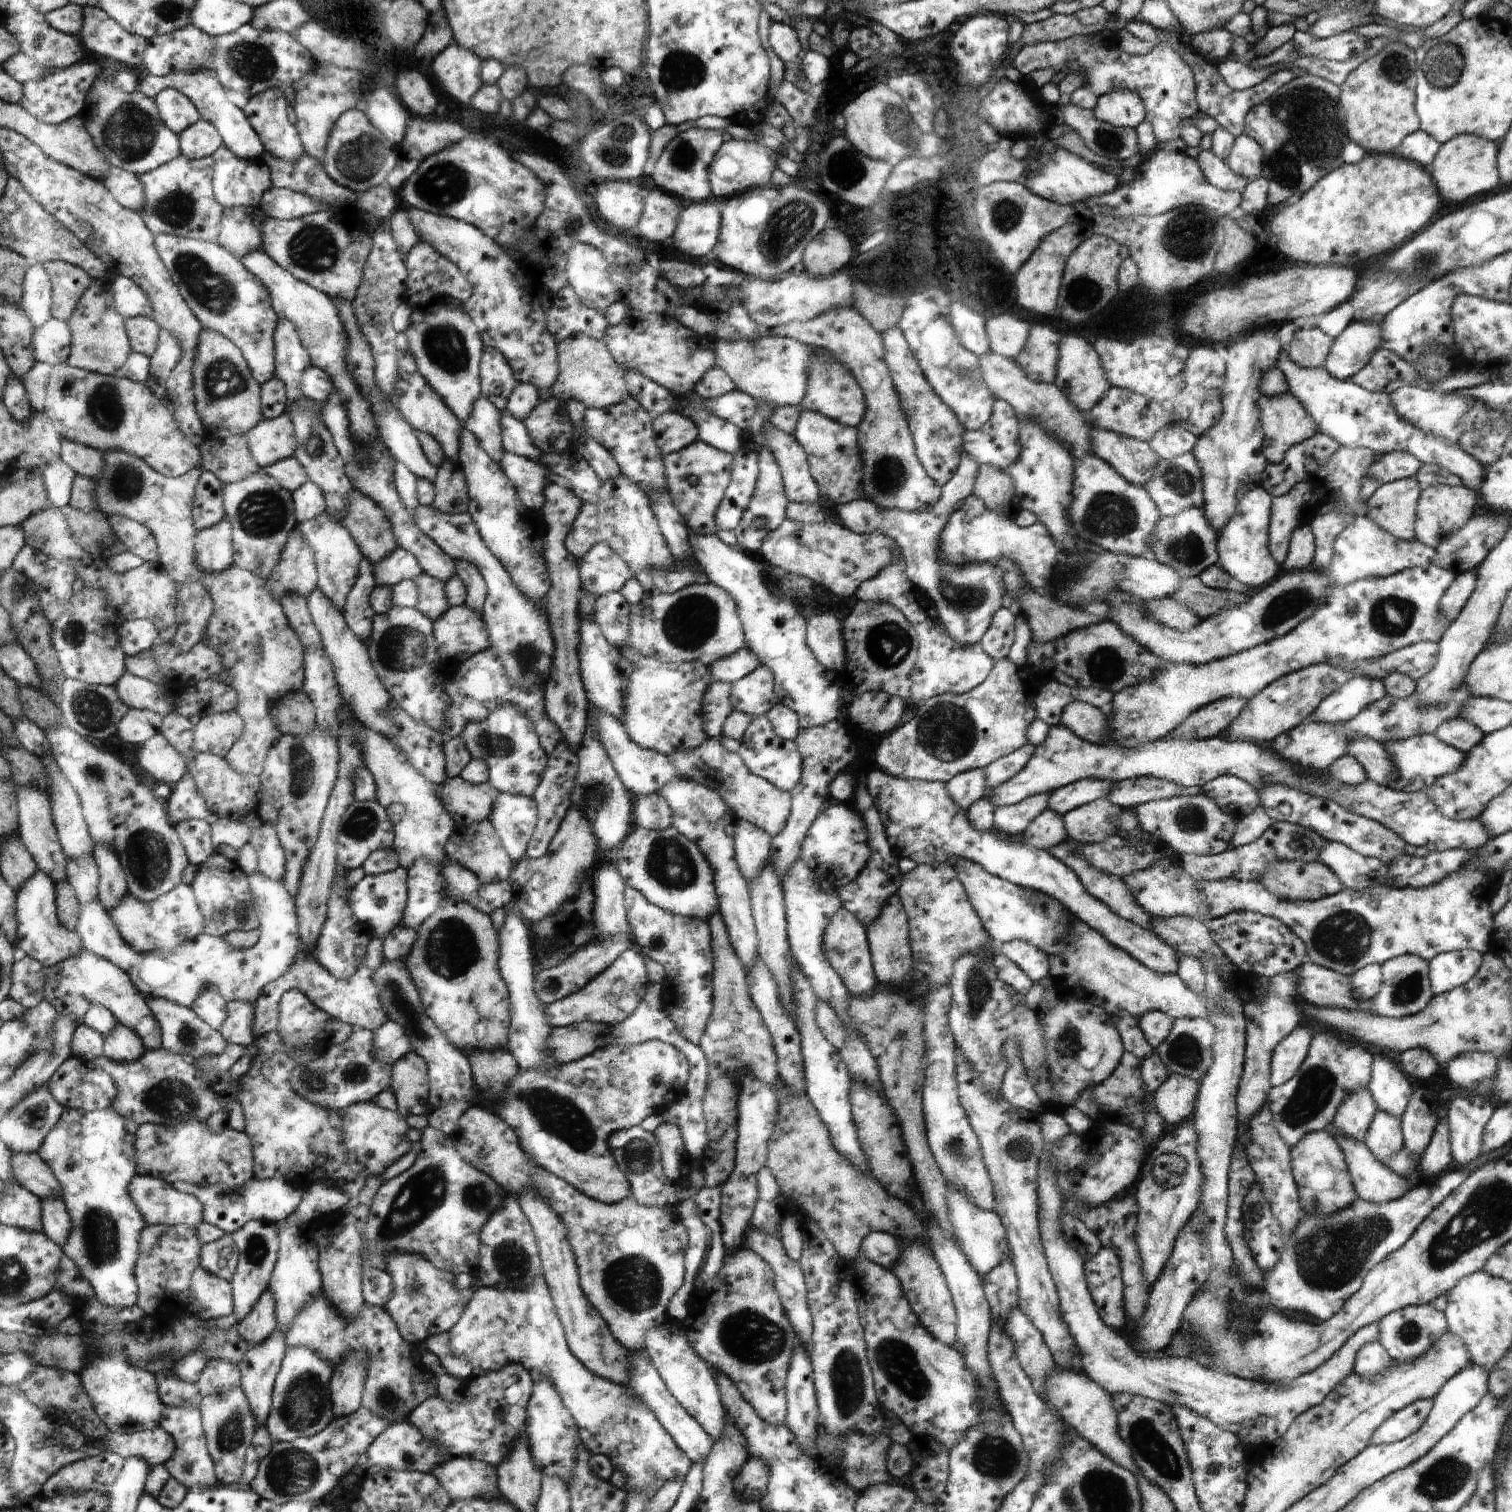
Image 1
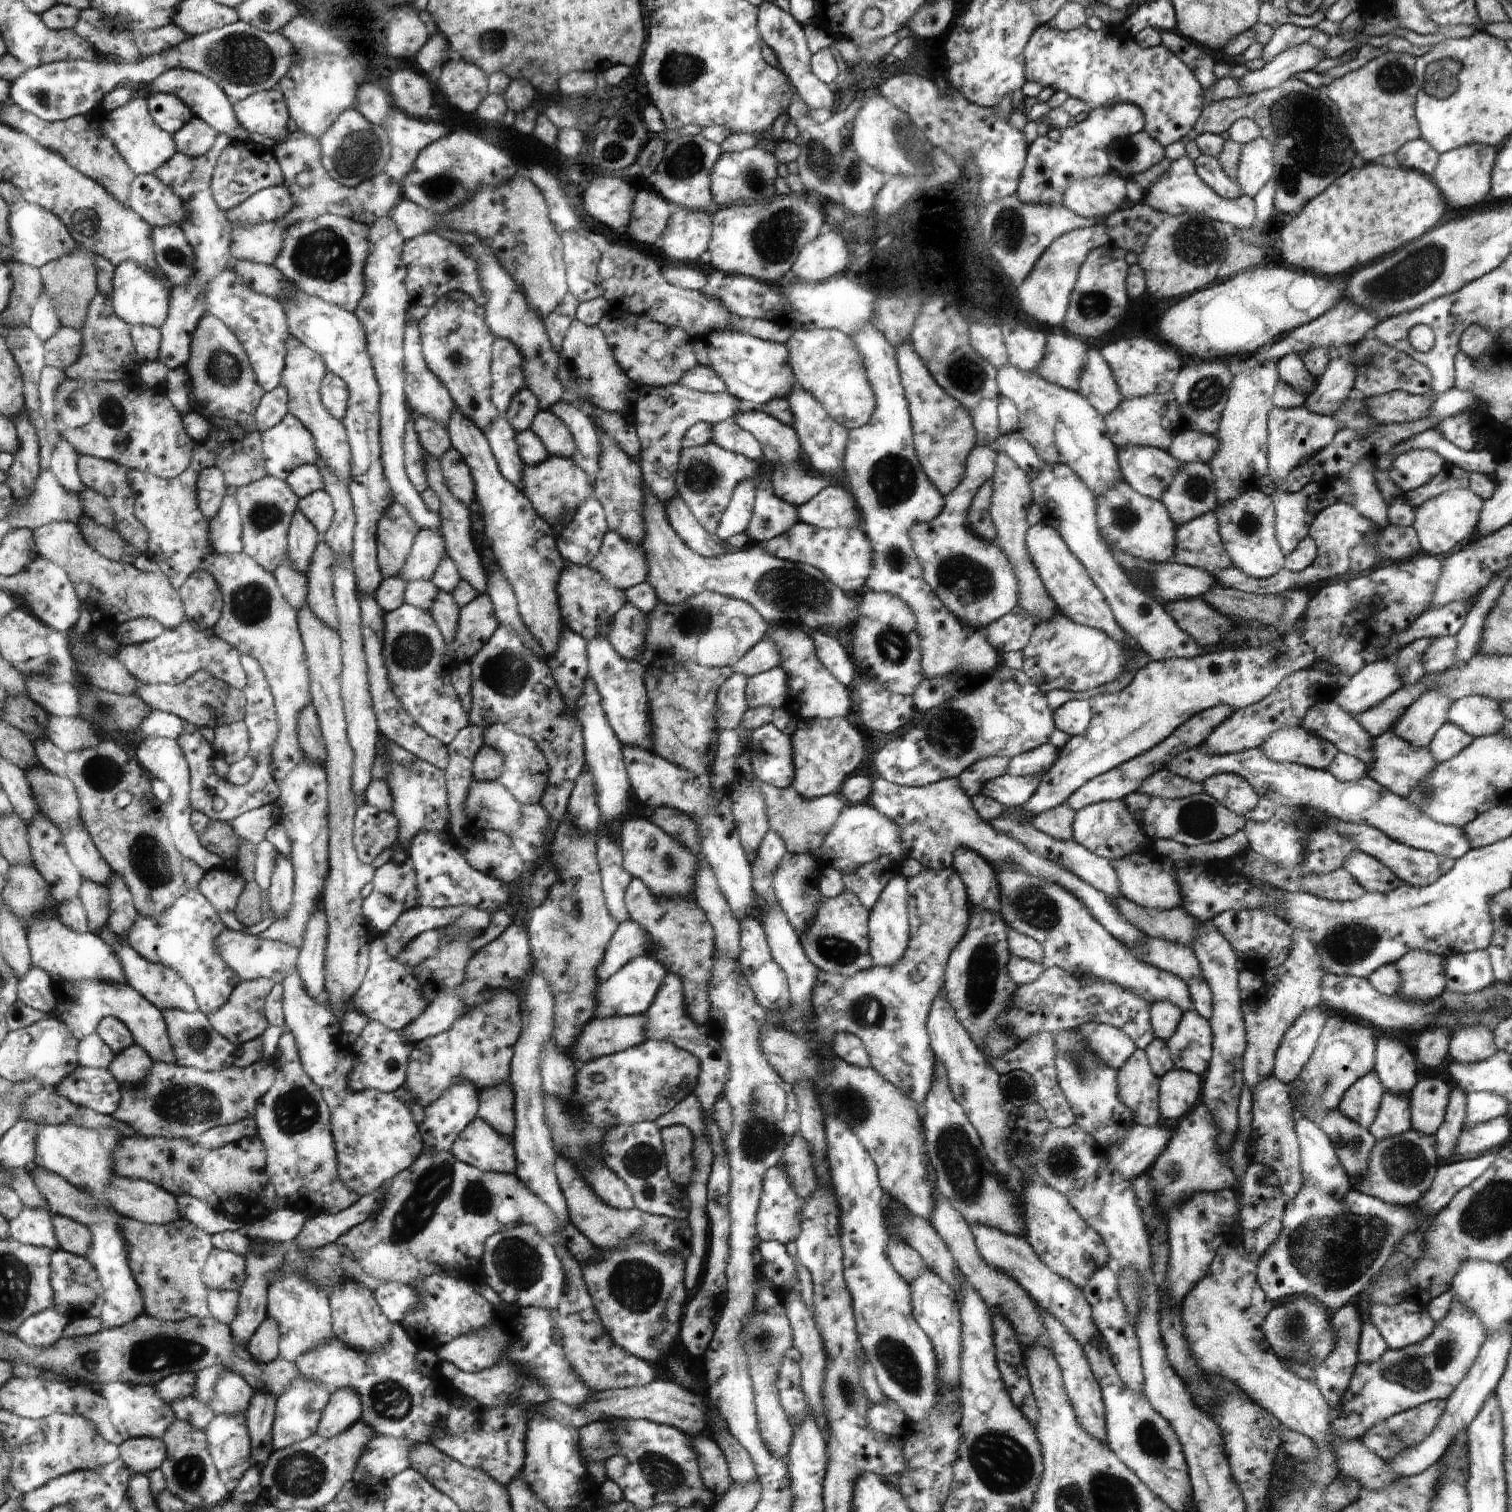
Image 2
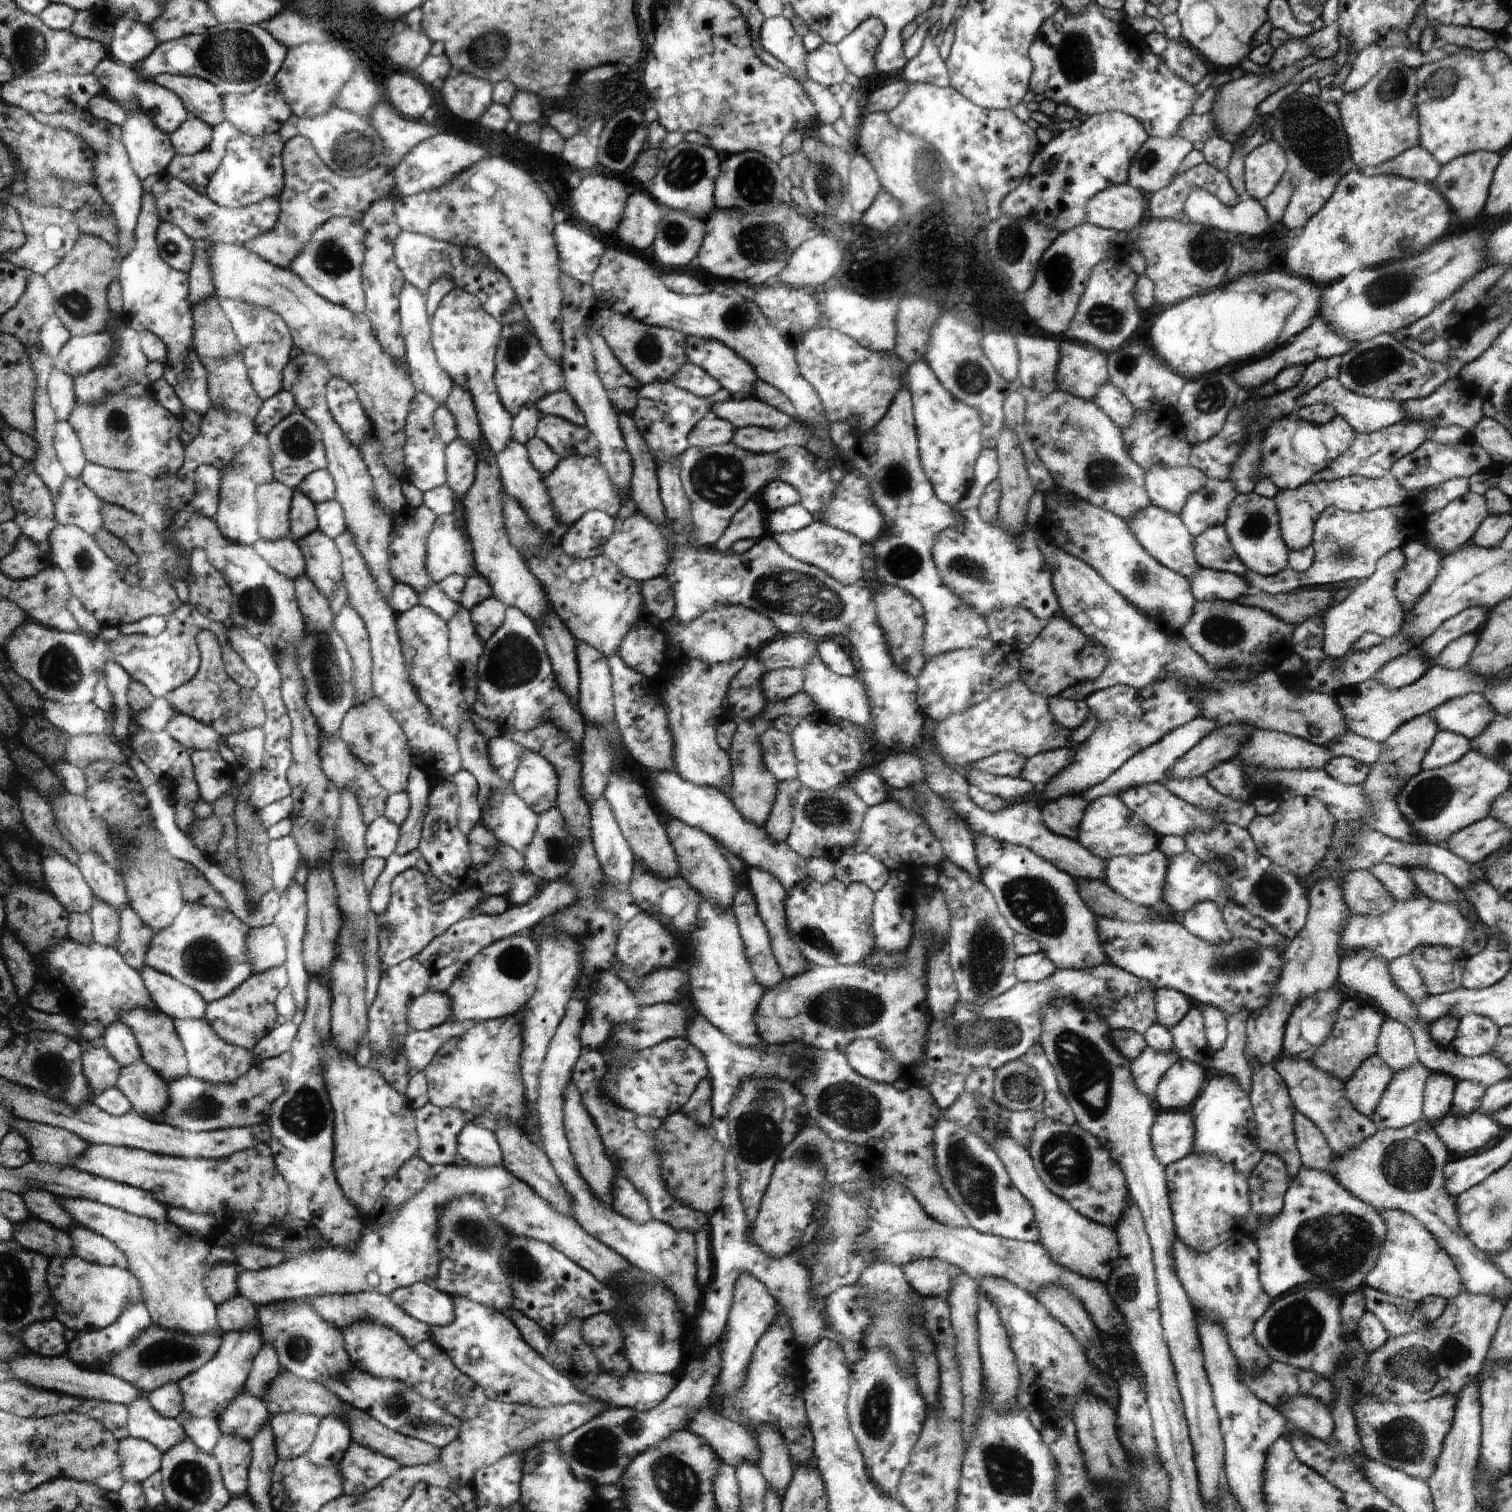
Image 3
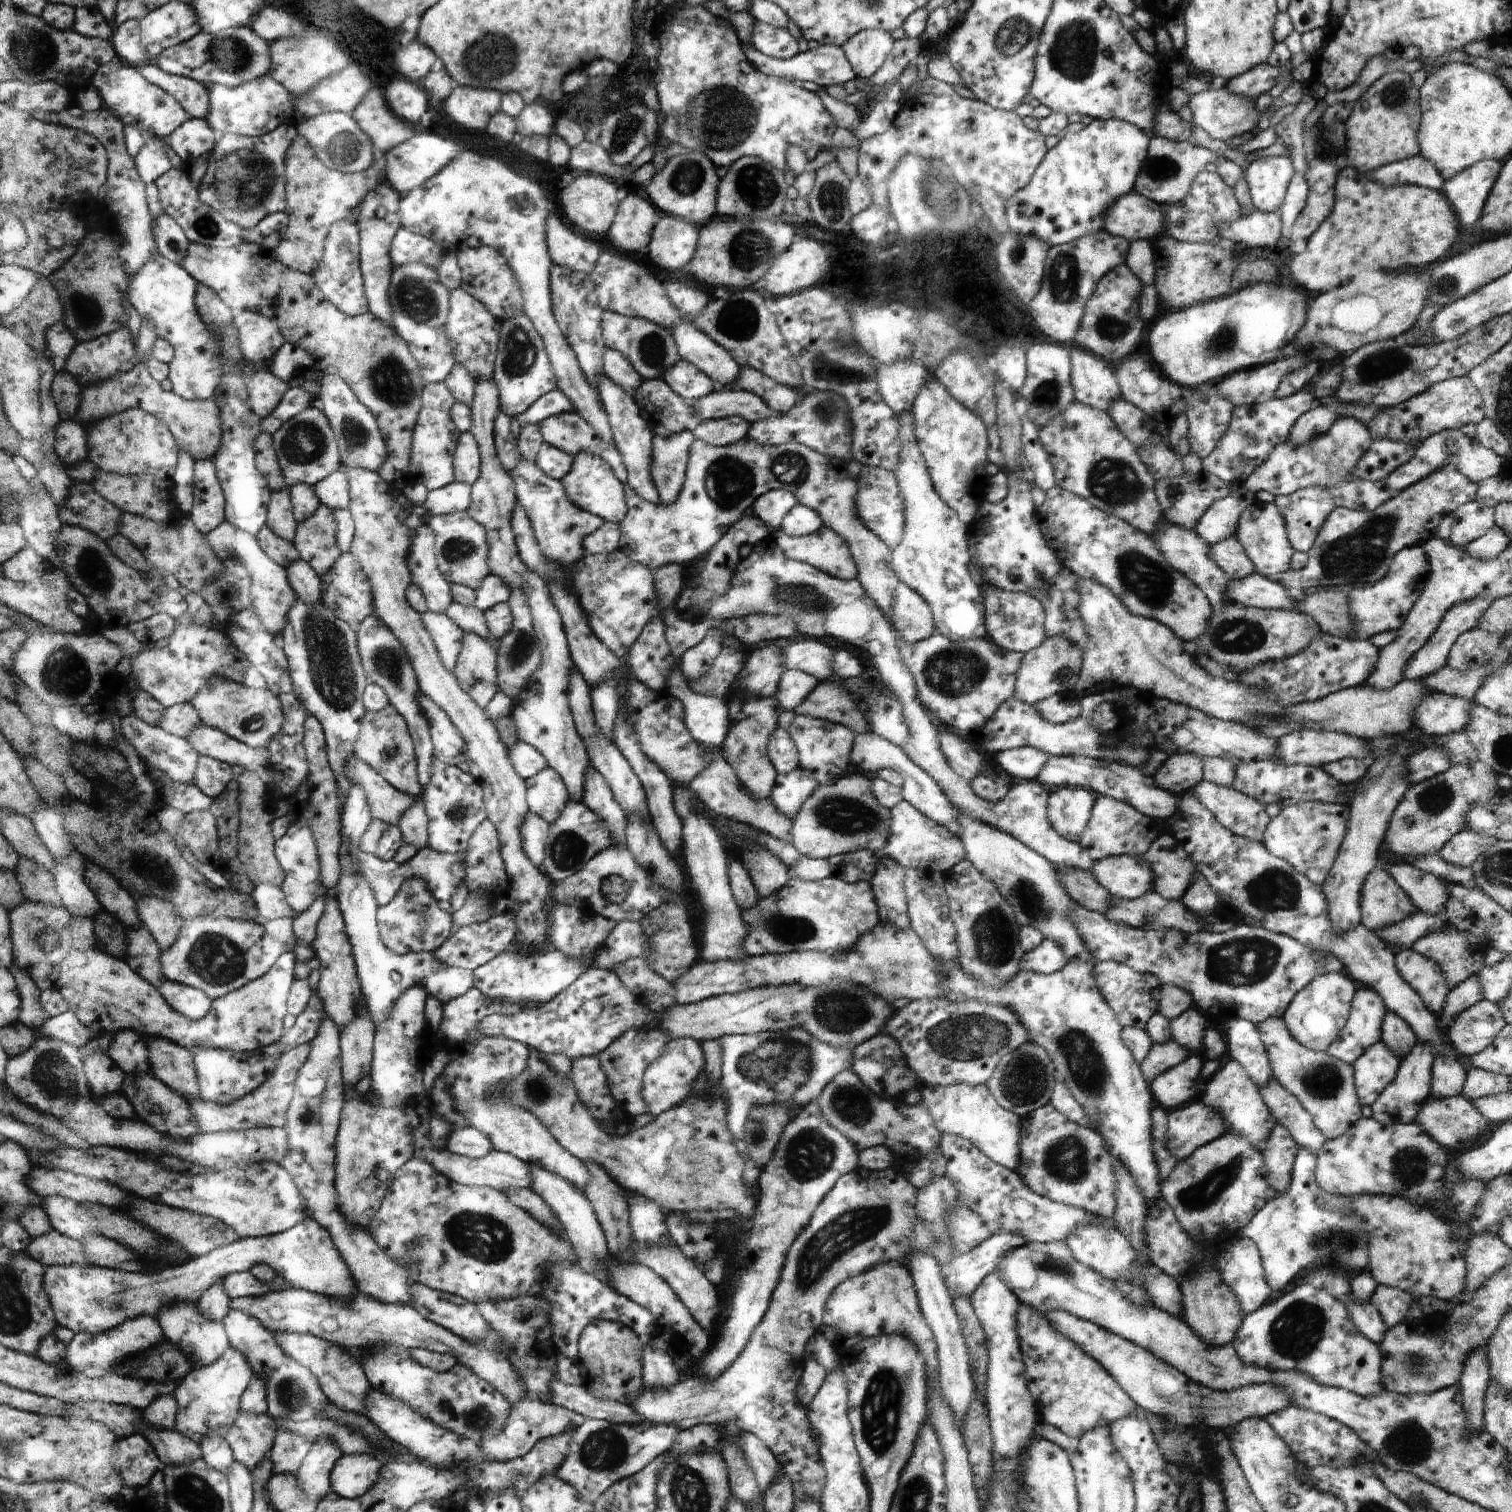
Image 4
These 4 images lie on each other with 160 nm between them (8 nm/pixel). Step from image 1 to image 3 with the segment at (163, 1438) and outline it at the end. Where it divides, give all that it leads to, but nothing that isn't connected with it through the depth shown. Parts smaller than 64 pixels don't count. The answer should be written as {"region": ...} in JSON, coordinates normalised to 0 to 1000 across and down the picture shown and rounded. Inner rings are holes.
{"region":[[[87,950],[80,954],[80,962],[83,979],[93,981],[107,972],[109,963],[101,954]]]}

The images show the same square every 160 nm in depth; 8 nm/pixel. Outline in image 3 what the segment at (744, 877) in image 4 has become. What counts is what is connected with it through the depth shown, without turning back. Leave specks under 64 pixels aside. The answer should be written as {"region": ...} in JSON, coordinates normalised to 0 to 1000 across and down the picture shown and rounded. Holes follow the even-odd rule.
{"region":[[[489,587],[483,600],[487,606],[493,629],[497,637],[498,644],[507,654],[513,653],[519,648],[514,633],[511,631],[511,620],[500,601],[501,595],[495,587]]]}

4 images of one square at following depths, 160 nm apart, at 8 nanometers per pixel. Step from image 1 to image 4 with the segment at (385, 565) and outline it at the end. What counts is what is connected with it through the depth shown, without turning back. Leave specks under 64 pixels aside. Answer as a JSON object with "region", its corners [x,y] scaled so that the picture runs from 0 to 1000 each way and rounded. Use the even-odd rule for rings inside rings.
{"region":[[[309,338],[287,341],[284,342],[284,344],[288,354],[288,370],[291,374],[292,380],[298,387],[301,386],[310,388],[315,392],[315,389],[325,380],[320,349],[313,344]]]}

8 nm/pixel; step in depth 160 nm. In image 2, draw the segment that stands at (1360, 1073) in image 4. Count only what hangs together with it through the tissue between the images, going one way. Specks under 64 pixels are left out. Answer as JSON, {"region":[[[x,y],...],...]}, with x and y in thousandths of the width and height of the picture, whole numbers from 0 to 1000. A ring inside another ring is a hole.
{"region":[[[908,708],[893,718],[886,729],[886,735],[905,747],[910,740],[915,724],[915,720]]]}

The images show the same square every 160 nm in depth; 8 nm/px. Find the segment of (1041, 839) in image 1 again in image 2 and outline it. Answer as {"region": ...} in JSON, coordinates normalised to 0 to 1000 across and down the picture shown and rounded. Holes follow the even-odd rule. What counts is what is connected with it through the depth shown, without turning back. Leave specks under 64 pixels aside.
{"region":[[[706,532],[698,533],[693,537],[684,540],[684,547],[694,554],[702,556],[710,556],[710,544],[712,543],[712,537]]]}

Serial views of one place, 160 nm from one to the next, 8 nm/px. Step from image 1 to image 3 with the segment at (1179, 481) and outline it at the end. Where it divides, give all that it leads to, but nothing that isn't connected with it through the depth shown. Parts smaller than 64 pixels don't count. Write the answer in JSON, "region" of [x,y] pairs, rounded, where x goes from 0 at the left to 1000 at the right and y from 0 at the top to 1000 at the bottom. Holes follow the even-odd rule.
{"region":[[[798,316],[796,323],[784,330],[780,342],[786,352],[792,355],[800,349],[811,345],[813,334],[819,327],[815,318]]]}

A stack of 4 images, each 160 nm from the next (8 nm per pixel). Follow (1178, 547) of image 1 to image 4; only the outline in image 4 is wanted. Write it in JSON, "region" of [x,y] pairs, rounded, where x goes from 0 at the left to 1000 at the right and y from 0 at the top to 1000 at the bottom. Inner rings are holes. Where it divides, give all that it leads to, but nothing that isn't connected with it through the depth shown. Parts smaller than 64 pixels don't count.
{"region":[[[817,354],[800,360],[800,365],[804,374],[808,376],[813,383],[824,382],[825,380],[830,378],[828,372]]]}

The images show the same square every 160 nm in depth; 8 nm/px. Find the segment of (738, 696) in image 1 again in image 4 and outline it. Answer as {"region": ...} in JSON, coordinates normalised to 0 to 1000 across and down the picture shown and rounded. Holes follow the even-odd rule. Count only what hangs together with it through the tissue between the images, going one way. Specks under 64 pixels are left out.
{"region":[[[520,442],[517,446],[516,453],[512,462],[519,470],[525,470],[530,467],[534,461],[542,453],[540,448],[532,444]]]}

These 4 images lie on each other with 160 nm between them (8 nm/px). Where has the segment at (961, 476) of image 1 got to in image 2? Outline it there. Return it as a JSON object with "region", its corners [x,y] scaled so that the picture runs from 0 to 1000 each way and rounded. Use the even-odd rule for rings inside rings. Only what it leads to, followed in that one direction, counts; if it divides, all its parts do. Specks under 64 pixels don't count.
{"region":[[[655,295],[645,296],[640,302],[638,317],[630,326],[624,328],[625,337],[622,341],[618,345],[607,345],[601,353],[612,385],[636,413],[647,417],[665,408],[673,398],[673,382],[670,373],[658,359],[651,358],[641,349],[640,338],[646,325],[656,317],[659,303]]]}

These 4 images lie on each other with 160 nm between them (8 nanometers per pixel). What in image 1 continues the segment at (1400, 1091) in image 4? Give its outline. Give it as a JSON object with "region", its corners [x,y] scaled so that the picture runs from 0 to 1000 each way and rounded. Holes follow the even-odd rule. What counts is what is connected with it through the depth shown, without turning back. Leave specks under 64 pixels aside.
{"region":[[[911,735],[903,752],[903,759],[910,769],[917,772],[921,763],[925,763],[928,759],[927,738]]]}

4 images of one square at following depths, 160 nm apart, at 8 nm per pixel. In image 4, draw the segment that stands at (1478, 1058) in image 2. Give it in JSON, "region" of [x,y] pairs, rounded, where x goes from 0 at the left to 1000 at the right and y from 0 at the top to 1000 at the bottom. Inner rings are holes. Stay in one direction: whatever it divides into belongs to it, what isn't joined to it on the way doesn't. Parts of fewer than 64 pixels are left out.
{"region":[[[981,661],[962,673],[962,676],[958,680],[958,685],[960,688],[959,693],[964,696],[965,698],[974,699],[985,692],[995,679],[995,675],[993,673],[991,665],[986,662]]]}

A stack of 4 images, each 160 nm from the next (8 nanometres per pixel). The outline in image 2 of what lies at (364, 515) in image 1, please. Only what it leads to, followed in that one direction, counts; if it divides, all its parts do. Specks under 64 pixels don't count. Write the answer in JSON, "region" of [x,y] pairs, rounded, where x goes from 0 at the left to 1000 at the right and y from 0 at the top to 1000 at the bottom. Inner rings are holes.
{"region":[[[261,331],[257,333],[249,351],[249,369],[253,382],[265,379],[278,349]]]}

